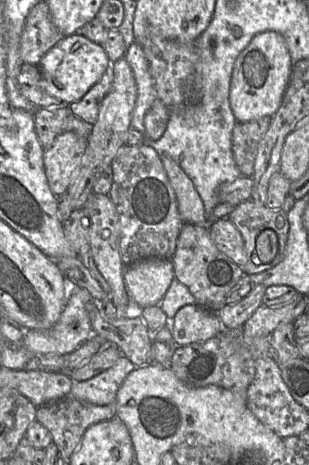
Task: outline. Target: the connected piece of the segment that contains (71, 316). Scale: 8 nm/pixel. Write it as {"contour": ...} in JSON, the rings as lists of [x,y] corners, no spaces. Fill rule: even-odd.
{"contour":[[[68,286],[68,292],[59,320],[49,329],[25,330],[23,344],[32,355],[68,355],[75,351],[94,333],[86,311],[86,304],[92,300],[90,293],[81,287]]]}

